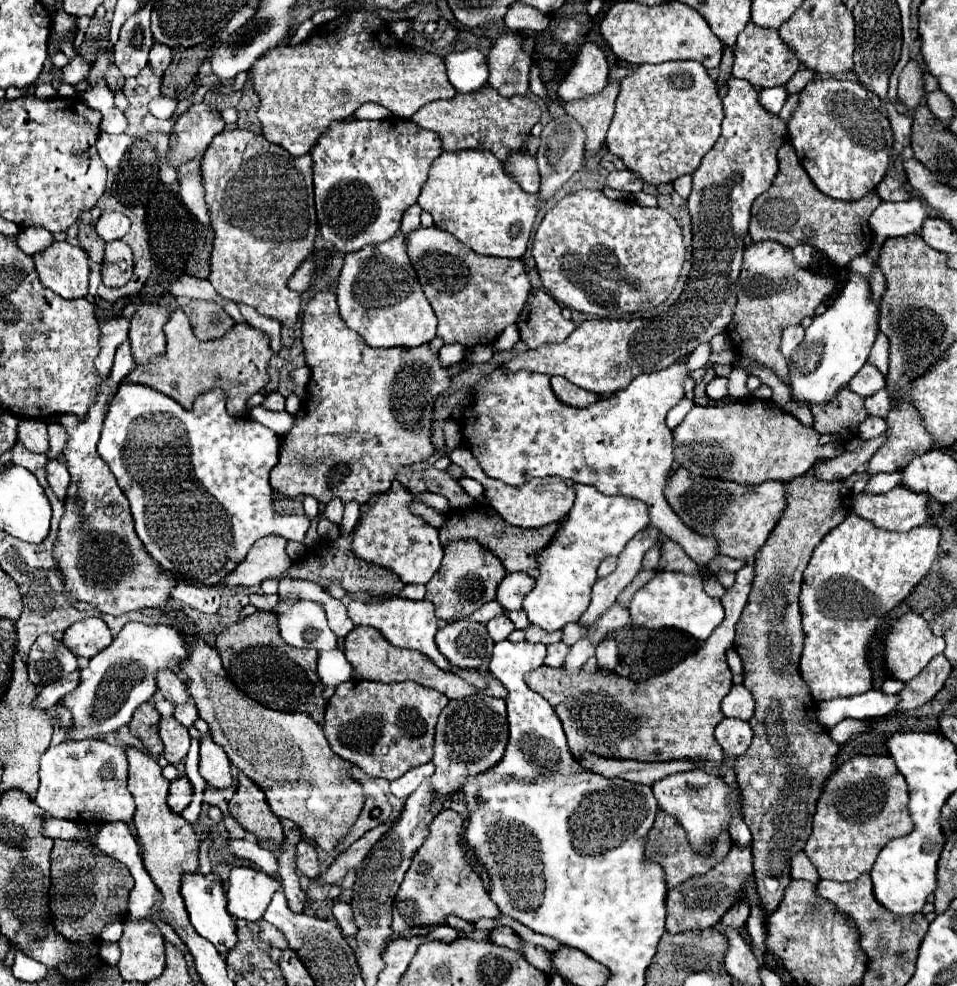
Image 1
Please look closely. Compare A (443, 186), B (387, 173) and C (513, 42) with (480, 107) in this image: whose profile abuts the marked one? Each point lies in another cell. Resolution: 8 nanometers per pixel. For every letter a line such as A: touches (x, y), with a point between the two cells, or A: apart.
A: touches (477, 149)
B: touches (428, 129)
C: touches (503, 95)

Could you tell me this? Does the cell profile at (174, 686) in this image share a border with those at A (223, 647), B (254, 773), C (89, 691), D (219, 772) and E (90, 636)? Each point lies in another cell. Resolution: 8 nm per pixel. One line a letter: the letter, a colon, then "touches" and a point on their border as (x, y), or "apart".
A: apart
B: touches (188, 692)
C: touches (162, 671)
D: apart
E: apart

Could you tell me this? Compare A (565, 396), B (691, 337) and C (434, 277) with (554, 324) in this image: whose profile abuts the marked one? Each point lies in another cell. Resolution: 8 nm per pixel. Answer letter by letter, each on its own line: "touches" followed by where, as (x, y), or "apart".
A: apart
B: touches (553, 342)
C: touches (523, 305)

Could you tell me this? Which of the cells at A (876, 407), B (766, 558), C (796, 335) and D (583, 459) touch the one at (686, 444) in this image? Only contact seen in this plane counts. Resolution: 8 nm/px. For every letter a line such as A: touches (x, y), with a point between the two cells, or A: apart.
A: apart
B: touches (800, 475)
C: apart
D: touches (673, 445)

